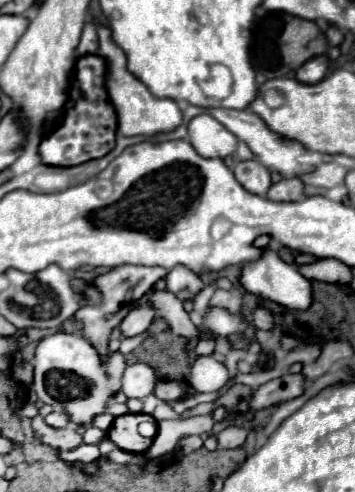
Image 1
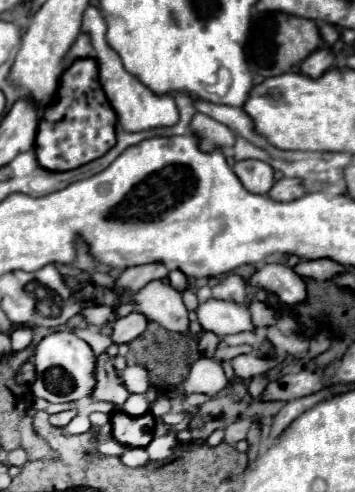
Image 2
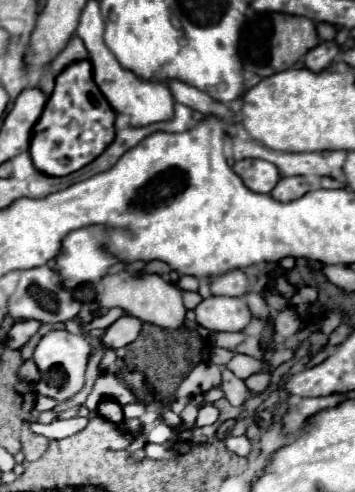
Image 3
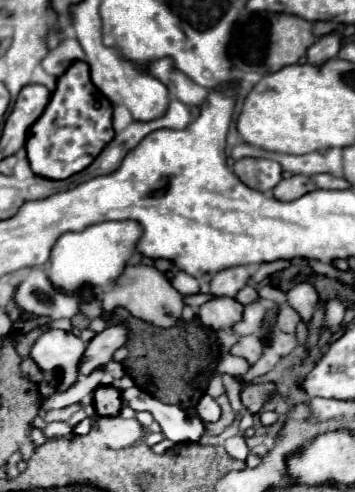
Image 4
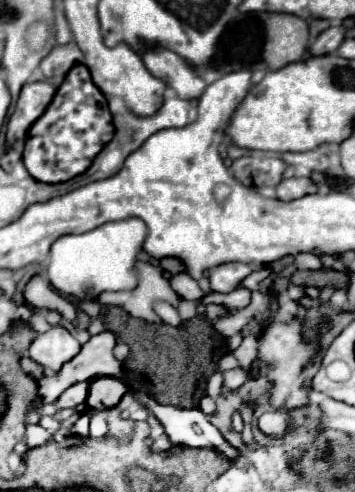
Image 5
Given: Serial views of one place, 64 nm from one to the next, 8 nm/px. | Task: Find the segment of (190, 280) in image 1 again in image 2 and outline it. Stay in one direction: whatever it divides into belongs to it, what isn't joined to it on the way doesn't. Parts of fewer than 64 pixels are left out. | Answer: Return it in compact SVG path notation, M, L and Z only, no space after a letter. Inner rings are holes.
M172 270L168 274L168 282L172 282L172 288L176 288L178 292L184 292L188 288L188 276L182 270Z

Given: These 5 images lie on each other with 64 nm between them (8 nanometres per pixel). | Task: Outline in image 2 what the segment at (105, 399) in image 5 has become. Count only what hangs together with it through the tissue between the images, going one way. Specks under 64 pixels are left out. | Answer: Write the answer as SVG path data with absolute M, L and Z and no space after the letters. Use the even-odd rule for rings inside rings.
M122 412L112 414L112 436L118 444L128 448L146 448L152 440L152 434L144 434L142 428L154 424L152 414L144 414L140 418L132 418Z

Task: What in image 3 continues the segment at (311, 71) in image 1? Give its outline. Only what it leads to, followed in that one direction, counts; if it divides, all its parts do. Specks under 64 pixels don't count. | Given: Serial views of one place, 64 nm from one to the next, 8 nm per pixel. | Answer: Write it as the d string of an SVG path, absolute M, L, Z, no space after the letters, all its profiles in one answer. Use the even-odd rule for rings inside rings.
M322 42L306 54L304 66L312 72L322 72L324 68L328 68L334 62L336 54L338 54L338 46L334 42Z

